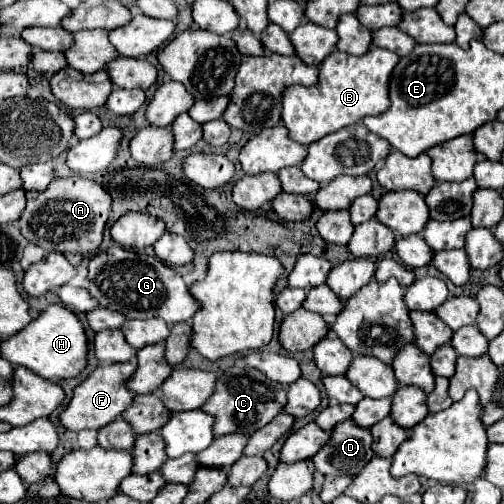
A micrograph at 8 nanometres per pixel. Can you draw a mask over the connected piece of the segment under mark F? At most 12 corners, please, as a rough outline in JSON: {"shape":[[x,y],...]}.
{"shape":[[135,361],[95,367],[59,415],[69,431],[101,429],[129,407]]}

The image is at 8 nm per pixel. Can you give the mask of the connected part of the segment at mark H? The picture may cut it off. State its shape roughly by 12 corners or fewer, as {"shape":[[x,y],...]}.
{"shape":[[47,305],[1,357],[59,381],[87,365],[81,321]]}

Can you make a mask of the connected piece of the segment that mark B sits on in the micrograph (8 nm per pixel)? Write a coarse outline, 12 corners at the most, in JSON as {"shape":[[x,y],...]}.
{"shape":[[333,51],[313,87],[283,91],[289,137],[311,145],[389,107],[399,57]]}

